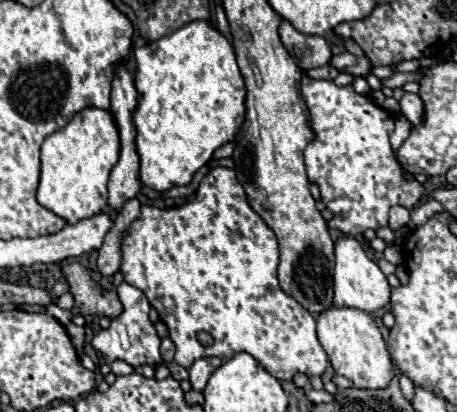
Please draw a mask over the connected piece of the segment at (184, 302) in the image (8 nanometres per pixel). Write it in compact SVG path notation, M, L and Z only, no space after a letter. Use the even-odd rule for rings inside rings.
M224 166L212 168L202 178L198 194L192 202L168 210L142 206L140 218L132 222L128 236L122 242L120 272L128 284L146 294L150 306L156 308L160 320L168 326L170 340L176 346L176 364L190 368L194 360L204 356L218 356L226 362L236 354L246 352L278 380L292 380L296 372L304 372L306 376L322 376L328 366L328 356L320 348L316 320L292 296L282 292L278 286L276 268L278 242L272 228L268 228L268 224L250 208L246 192L242 184L238 184L236 172ZM198 332L208 332L214 338L214 344L208 348L200 346L196 338Z

